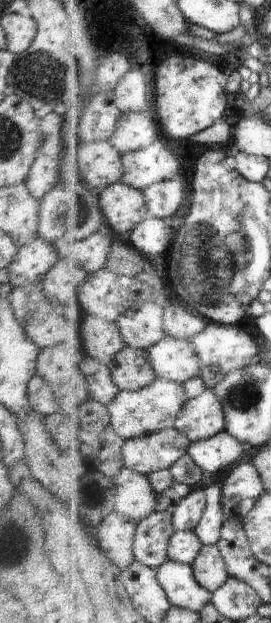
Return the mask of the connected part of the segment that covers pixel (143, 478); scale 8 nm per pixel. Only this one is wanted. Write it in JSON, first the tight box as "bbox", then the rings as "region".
{"bbox":[114,466,159,523],"region":[[[125,466],[114,478],[117,486],[117,507],[121,516],[137,523],[144,522],[157,510],[159,495],[149,475]]]}

